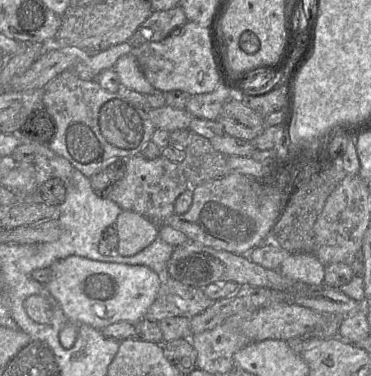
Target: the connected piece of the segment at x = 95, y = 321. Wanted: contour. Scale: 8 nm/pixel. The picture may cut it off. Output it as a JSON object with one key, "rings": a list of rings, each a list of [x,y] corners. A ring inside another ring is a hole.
{"rings":[[[77,255],[54,262],[49,270],[51,277],[45,285],[69,321],[59,333],[65,349],[73,347],[80,324],[101,330],[115,322],[143,319],[162,284],[158,274],[145,265],[101,262]]]}

